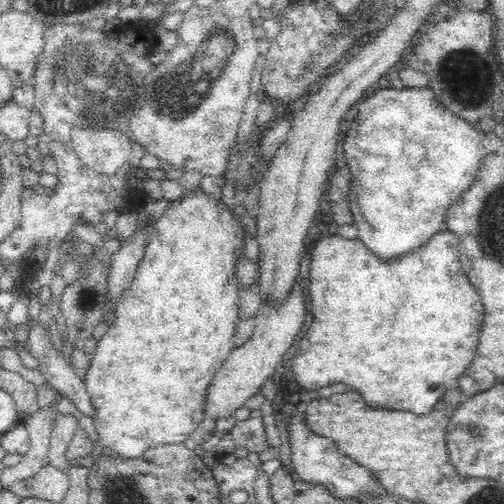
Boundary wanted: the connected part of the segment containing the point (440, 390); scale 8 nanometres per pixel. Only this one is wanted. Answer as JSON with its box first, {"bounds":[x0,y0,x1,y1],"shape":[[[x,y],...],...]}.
{"bounds":[291,230,484,416],"shape":[[[446,230],[446,232],[438,231],[438,234],[433,234],[423,246],[412,250],[412,254],[408,254],[404,260],[396,262],[396,266],[394,266],[394,260],[382,262],[380,258],[374,258],[374,254],[370,250],[366,250],[366,246],[360,244],[358,238],[347,240],[336,235],[319,240],[316,248],[312,250],[310,274],[308,274],[308,304],[312,308],[312,324],[306,332],[302,332],[297,338],[295,344],[299,347],[299,350],[291,360],[296,381],[306,391],[318,390],[340,382],[340,384],[346,386],[346,390],[360,392],[362,399],[366,401],[368,406],[388,408],[388,410],[405,410],[414,412],[416,416],[430,414],[432,408],[438,402],[438,398],[446,392],[446,382],[460,378],[464,374],[464,370],[472,364],[472,360],[476,358],[478,340],[480,340],[482,326],[484,326],[482,300],[480,300],[476,288],[470,284],[470,280],[460,270],[460,264],[458,264],[458,243],[459,238],[456,237],[456,233],[450,232],[450,230]]]}

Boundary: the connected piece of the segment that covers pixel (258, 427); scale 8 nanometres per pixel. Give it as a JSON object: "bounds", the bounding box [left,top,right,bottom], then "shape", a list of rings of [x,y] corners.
{"bounds":[228,417,270,454],"shape":[[[250,417],[247,420],[236,421],[233,428],[228,431],[228,434],[237,447],[244,447],[252,454],[260,454],[260,452],[270,448],[268,436],[264,431],[260,417]]]}

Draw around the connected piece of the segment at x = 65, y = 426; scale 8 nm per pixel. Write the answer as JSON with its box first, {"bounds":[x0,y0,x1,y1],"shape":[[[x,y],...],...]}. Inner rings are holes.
{"bounds":[49,414,80,471],"shape":[[[63,414],[56,418],[49,440],[49,464],[64,471],[71,467],[64,456],[69,446],[75,442],[73,436],[80,429],[80,418],[76,414]]]}

